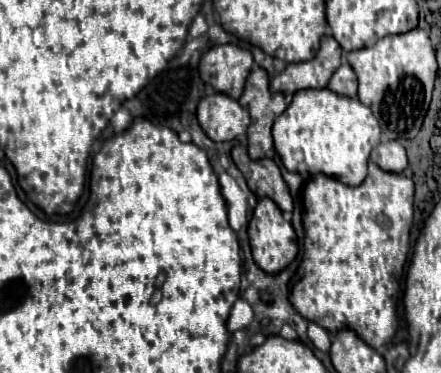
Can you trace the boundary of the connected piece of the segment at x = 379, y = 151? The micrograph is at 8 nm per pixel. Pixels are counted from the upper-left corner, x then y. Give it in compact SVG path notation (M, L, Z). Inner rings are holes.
M398 141L380 143L378 147L372 149L370 159L376 161L376 165L380 169L390 171L390 173L402 173L406 169L406 165L408 165L406 151L404 151L404 147Z

